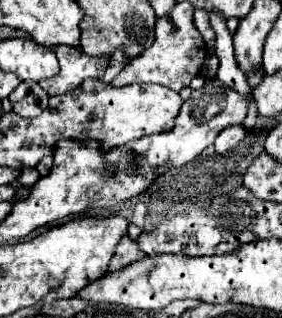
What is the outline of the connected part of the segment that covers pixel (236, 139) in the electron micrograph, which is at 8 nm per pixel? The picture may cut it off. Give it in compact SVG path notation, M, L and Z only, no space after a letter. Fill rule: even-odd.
M233 124L231 128L223 128L223 132L219 132L219 136L215 138L215 152L217 154L223 154L231 148L235 148L241 140L245 138L245 130L243 130L243 124Z

